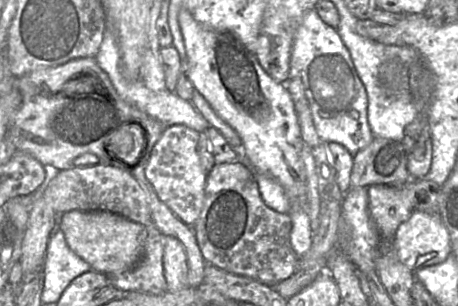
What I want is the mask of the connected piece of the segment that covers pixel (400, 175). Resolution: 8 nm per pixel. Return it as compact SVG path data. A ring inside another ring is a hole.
M373 138L372 142L353 157L350 189L372 185L404 185L410 174L403 143Z

